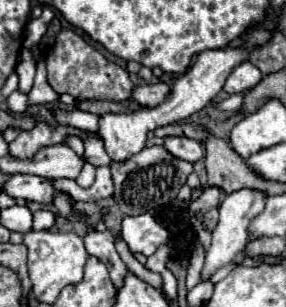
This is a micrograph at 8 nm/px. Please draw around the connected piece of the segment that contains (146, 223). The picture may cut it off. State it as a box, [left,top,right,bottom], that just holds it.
[120,213,172,257]

